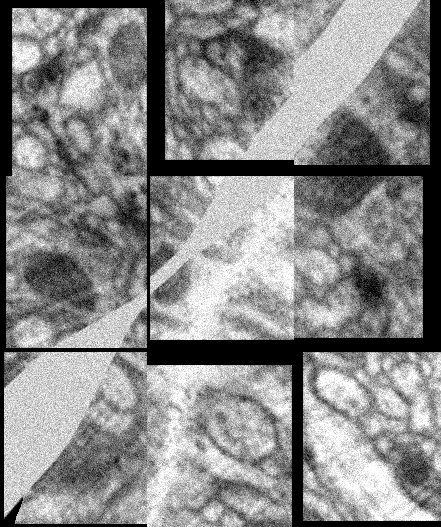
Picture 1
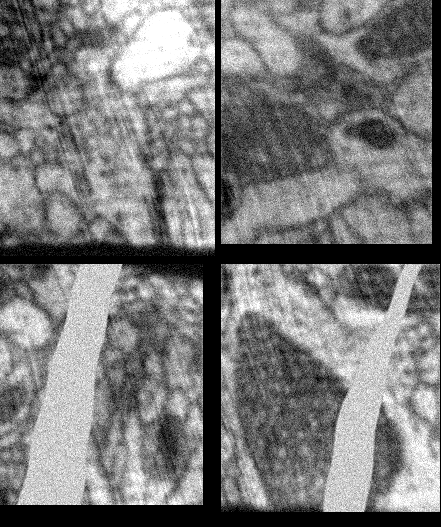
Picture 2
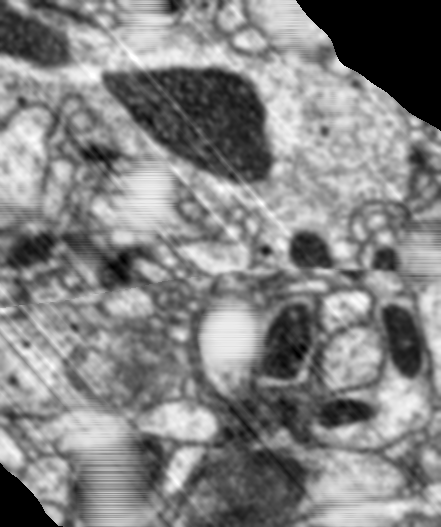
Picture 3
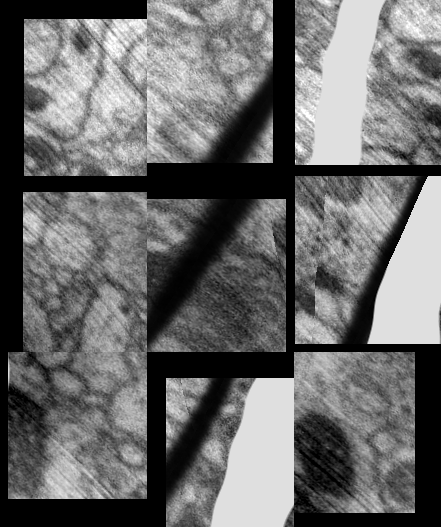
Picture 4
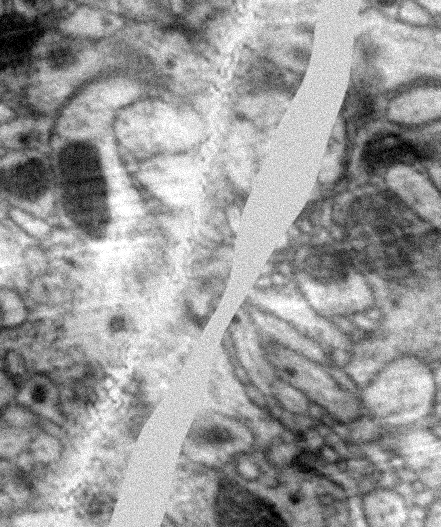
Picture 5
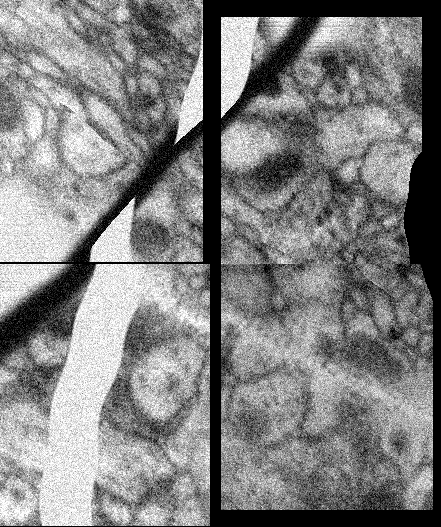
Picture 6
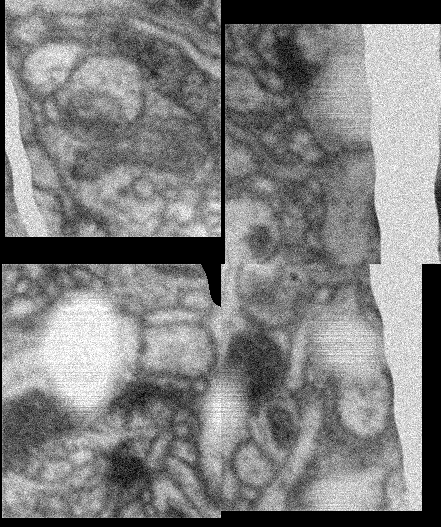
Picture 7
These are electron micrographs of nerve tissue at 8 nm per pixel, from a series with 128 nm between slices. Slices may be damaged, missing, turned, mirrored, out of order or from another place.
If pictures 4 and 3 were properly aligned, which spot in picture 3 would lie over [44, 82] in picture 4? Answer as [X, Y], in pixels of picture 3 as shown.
[381, 380]

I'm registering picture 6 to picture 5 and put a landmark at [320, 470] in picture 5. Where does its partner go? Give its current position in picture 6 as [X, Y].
[154, 44]

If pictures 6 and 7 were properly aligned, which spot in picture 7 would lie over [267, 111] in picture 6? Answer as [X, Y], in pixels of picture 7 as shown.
[31, 348]

